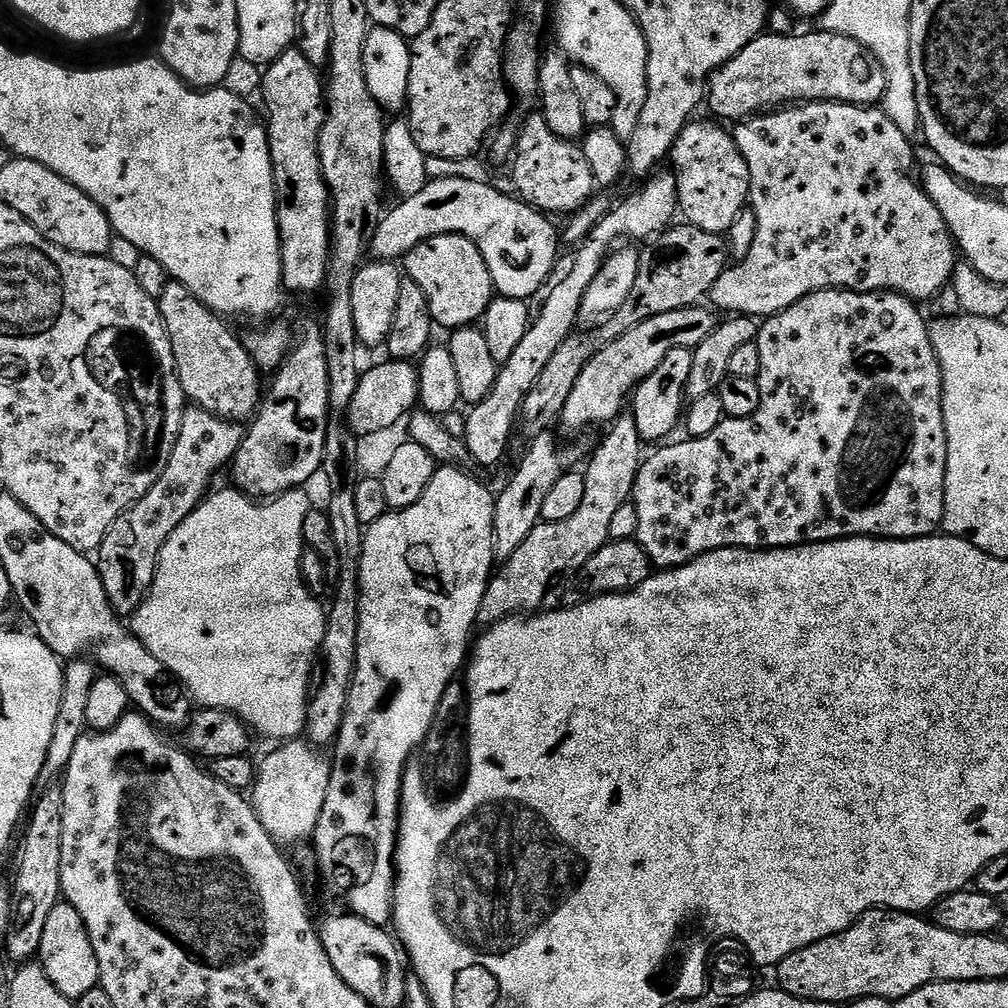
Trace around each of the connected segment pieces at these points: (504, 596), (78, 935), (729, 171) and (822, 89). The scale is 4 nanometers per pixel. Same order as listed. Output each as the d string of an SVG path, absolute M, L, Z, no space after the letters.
M630 414L617 416L605 432L608 433L600 449L597 452L595 449L587 457L588 468L583 469L586 494L582 498L582 506L578 506L578 511L563 522L537 524L534 530L530 530L526 542L522 542L522 546L518 546L518 550L514 550L514 554L510 554L510 558L499 565L498 571L488 581L488 589L482 598L481 625L491 626L499 620L516 618L521 614L555 609L558 601L552 595L563 584L571 580L573 583L579 577L582 566L586 566L586 562L590 562L590 558L594 558L594 554L598 554L598 550L608 543L614 513L631 501L634 482L642 463L642 441L638 426Z
M67 902L56 904L54 910L50 910L46 926L42 930L38 963L50 982L54 982L54 986L67 1000L78 1001L82 994L90 994L90 990L100 987L98 958L94 954L94 946L90 946L86 922L82 922L82 914L78 914L78 910L74 910L74 906Z
M699 120L690 122L672 147L670 164L676 177L678 208L683 219L696 228L727 234L734 226L734 218L749 207L750 170L738 150L735 135L724 129L727 127Z
M815 31L808 32L805 36L761 34L757 40L750 42L750 46L734 54L734 58L730 58L730 62L722 65L708 80L706 108L717 116L713 116L717 121L739 122L785 106L817 100L835 100L837 104L861 106L879 105L886 90L886 74L882 70L882 62L878 62L878 58L870 54L866 46L850 38L833 32Z

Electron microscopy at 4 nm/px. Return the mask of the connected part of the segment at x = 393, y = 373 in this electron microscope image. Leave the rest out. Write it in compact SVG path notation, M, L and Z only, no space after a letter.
M385 359L385 364L376 364L365 371L346 413L346 423L357 438L376 436L396 423L403 421L417 407L420 399L420 374L415 363L406 360Z

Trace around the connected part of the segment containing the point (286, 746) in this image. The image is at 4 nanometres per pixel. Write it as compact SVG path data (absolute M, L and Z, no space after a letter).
M295 740L279 745L278 750L270 753L257 767L256 783L253 784L250 800L263 828L282 846L307 841L316 831L318 818L321 816L322 806L325 805L326 791L329 789L331 761L319 753L311 743Z

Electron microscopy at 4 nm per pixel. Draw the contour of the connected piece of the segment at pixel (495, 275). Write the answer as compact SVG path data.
M438 177L429 179L418 194L403 197L393 212L385 211L380 218L378 230L374 230L374 238L370 249L371 255L380 262L400 262L414 246L418 246L424 240L435 236L454 234L464 236L478 246L482 258L486 258L486 266L490 270L492 287L501 297L506 299L531 301L531 296L543 289L549 283L548 275L556 264L556 251L562 245L561 237L558 235L558 228L551 224L549 217L536 208L531 208L523 200L515 195L507 196L499 192L491 183L483 185L472 182L467 178Z

